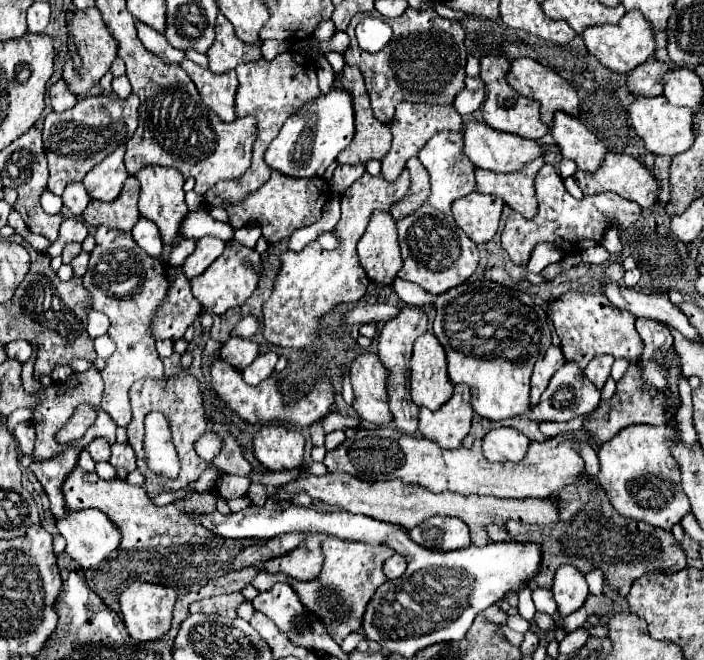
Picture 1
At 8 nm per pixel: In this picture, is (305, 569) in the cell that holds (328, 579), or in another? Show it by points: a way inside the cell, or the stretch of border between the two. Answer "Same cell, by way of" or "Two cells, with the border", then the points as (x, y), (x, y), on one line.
Two cells, with the border (264, 570), (273, 574), (286, 574), (291, 580), (299, 582), (316, 580), (322, 572), (324, 562), (321, 550), (321, 542), (324, 537)

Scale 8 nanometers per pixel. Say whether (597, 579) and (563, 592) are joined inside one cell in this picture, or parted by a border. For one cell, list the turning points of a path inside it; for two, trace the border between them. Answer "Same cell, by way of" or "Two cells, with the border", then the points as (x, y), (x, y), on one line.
Two cells, with the border (585, 574), (586, 581), (588, 582), (589, 586), (589, 596)

